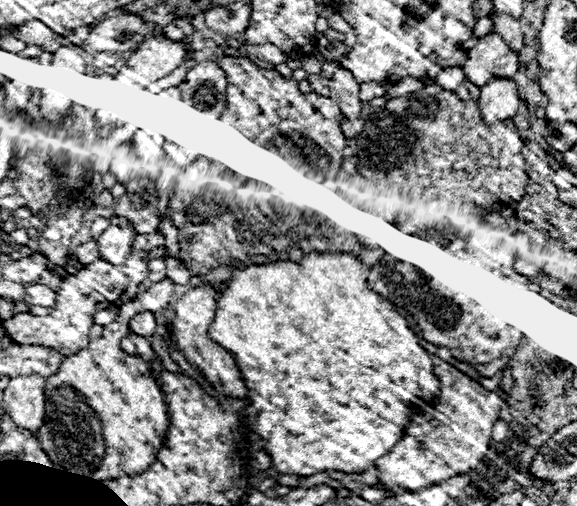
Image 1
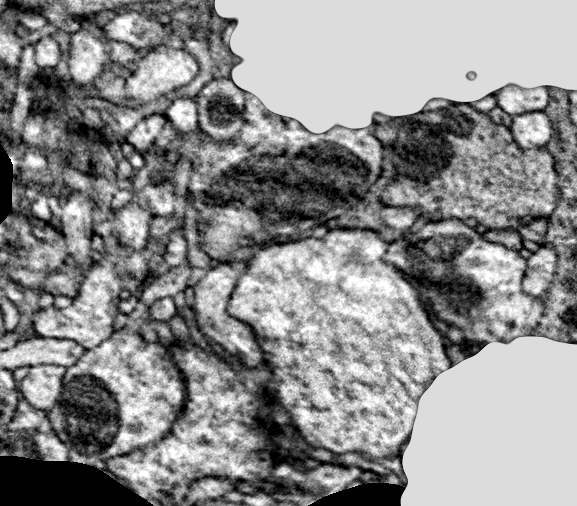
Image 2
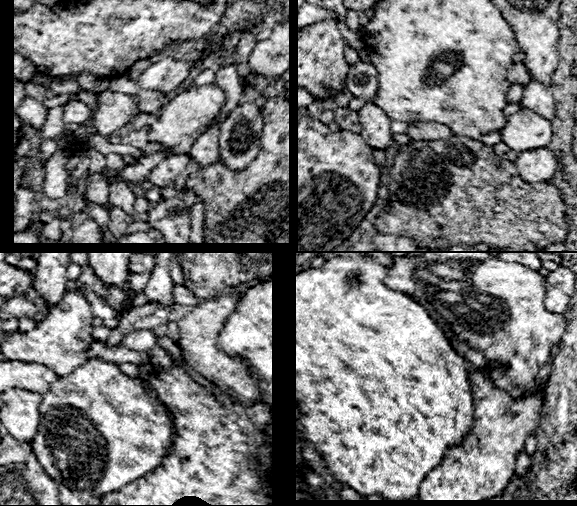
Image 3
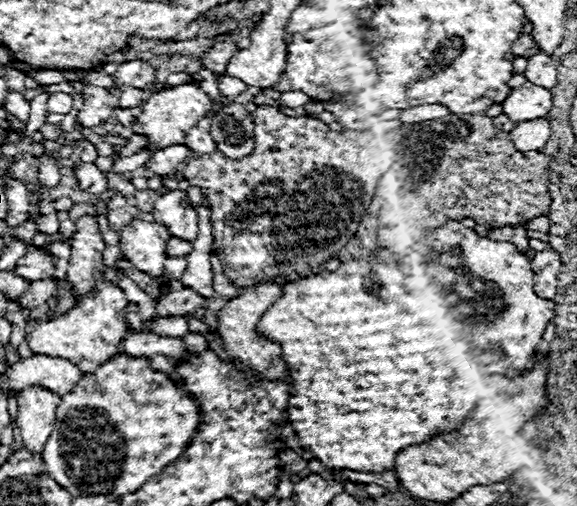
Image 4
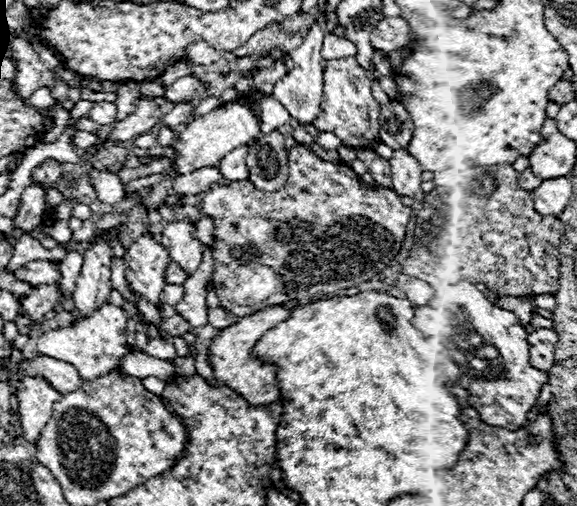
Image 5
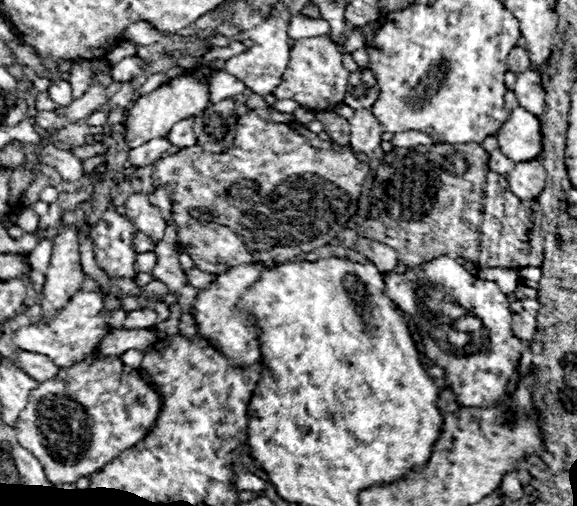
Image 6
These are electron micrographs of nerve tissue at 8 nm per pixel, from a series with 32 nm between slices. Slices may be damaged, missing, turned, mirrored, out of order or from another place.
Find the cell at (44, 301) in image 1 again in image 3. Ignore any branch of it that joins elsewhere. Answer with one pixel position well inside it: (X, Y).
(17, 308)

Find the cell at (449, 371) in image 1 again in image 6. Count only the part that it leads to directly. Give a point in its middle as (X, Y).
(478, 448)

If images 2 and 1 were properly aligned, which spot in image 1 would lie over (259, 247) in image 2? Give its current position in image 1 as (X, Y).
(239, 268)

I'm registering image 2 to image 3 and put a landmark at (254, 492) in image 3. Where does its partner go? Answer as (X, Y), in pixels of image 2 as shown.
(259, 452)

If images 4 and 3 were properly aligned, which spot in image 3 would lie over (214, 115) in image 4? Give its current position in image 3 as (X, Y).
(226, 117)

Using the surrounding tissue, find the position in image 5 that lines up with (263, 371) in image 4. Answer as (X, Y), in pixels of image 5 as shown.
(252, 400)

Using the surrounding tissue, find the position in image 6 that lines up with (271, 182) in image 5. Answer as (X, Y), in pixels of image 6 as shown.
(218, 146)

